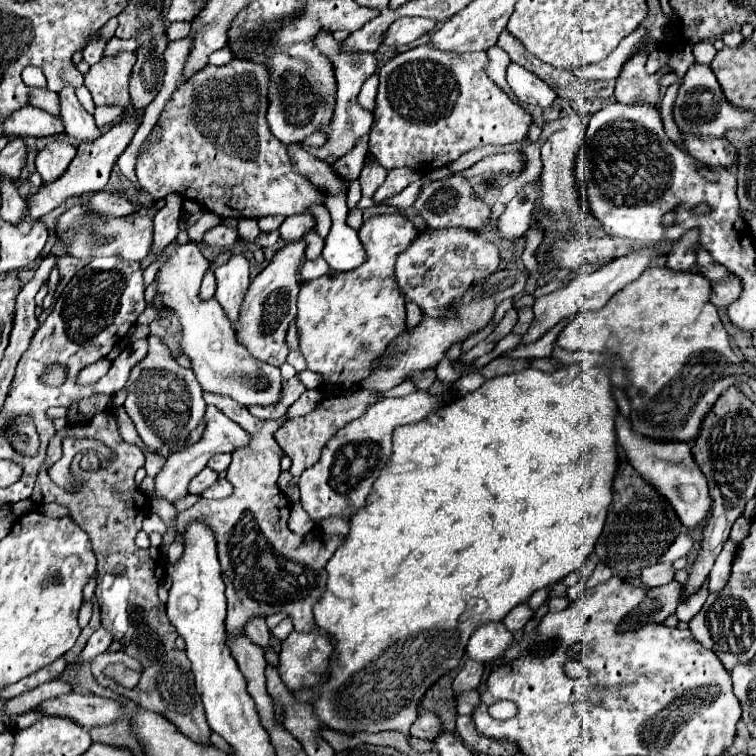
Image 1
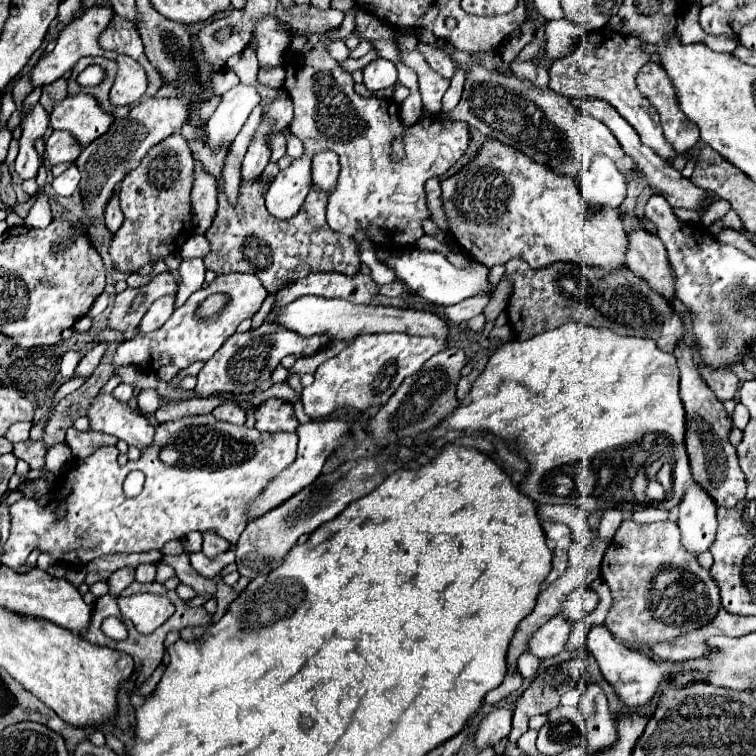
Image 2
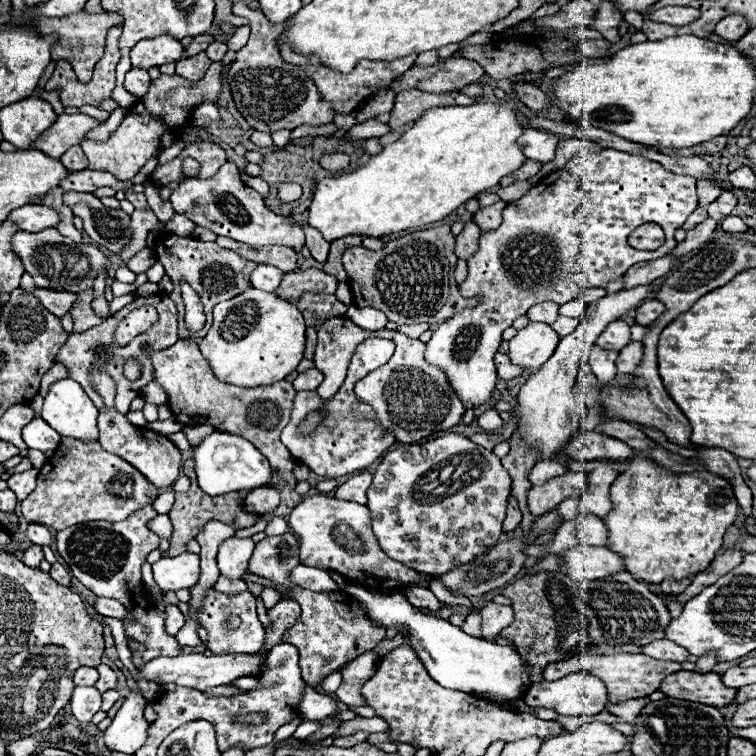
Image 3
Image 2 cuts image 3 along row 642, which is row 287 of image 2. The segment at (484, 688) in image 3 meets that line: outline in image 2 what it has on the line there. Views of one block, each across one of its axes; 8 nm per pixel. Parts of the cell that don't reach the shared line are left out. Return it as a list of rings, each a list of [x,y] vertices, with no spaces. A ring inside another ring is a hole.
[[[378,248],[376,256],[384,264],[388,264],[388,268],[392,268],[396,272],[396,276],[408,288],[412,288],[426,302],[432,302],[432,304],[438,304],[438,306],[450,306],[450,304],[458,304],[460,300],[466,300],[466,298],[472,298],[472,296],[492,294],[492,290],[496,288],[488,280],[490,268],[486,268],[484,264],[478,264],[476,260],[470,260],[468,268],[456,268],[442,254],[422,252],[418,248],[402,248],[402,250]]]

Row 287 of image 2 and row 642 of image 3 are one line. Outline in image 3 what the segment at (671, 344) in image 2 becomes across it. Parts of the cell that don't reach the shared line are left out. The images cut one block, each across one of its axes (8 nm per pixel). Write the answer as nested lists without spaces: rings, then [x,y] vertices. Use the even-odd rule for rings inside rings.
[[[538,572],[526,574],[524,578],[502,588],[502,596],[512,600],[514,622],[500,632],[502,638],[514,642],[520,658],[526,662],[530,670],[530,680],[542,680],[542,668],[554,660],[562,660],[566,656],[578,656],[584,652],[590,654],[616,654],[616,652],[642,652],[642,646],[664,638],[666,624],[670,622],[670,612],[664,602],[652,594],[646,584],[632,578],[630,572],[618,572],[614,576],[594,580],[594,582],[574,582],[570,576],[562,572]],[[562,594],[566,598],[566,606],[554,606],[550,596]]]

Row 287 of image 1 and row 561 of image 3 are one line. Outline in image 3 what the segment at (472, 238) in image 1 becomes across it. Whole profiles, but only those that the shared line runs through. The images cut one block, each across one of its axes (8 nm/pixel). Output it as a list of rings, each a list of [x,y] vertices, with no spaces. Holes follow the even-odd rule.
[[[446,434],[424,444],[402,444],[400,448],[386,452],[374,480],[368,490],[368,508],[372,512],[372,528],[380,542],[380,548],[404,566],[440,576],[460,564],[472,562],[476,556],[486,554],[502,534],[502,522],[510,496],[512,480],[502,468],[500,458],[466,436]]]

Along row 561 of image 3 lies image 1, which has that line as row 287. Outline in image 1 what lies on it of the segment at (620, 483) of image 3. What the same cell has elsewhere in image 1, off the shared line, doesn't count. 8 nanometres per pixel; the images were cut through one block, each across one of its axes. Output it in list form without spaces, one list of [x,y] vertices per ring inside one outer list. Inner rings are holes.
[[[650,268],[638,280],[616,292],[602,310],[578,312],[560,332],[556,344],[564,350],[618,354],[624,368],[630,372],[628,380],[632,382],[628,388],[632,426],[636,432],[658,440],[694,440],[704,414],[718,396],[728,386],[748,380],[750,370],[750,364],[746,360],[742,362],[730,348],[730,338],[720,322],[718,308],[710,304],[710,282],[698,272],[670,272],[670,268]]]

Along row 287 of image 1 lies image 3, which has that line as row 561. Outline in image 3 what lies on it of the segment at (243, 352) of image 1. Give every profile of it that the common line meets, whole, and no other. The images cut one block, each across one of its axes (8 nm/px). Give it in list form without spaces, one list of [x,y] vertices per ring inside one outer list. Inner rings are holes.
[[[184,552],[180,556],[162,558],[152,564],[154,580],[164,592],[192,588],[200,576],[200,556]]]

